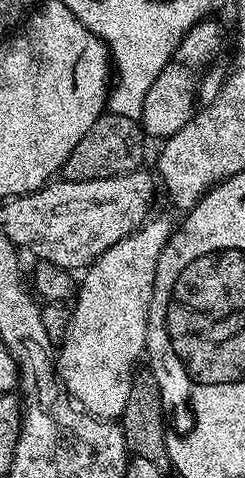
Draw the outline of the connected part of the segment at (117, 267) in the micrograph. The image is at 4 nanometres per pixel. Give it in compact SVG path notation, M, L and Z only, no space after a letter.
M155 216L145 220L137 232L130 233L122 238L122 242L110 246L110 250L106 250L88 265L83 273L84 281L79 281L78 291L71 305L72 321L58 348L56 367L60 381L68 389L68 395L73 401L89 416L95 416L98 420L116 422L121 419L126 410L126 402L129 401L133 373L148 347L148 311L154 294L154 274L158 258L174 231L174 224L166 217Z

